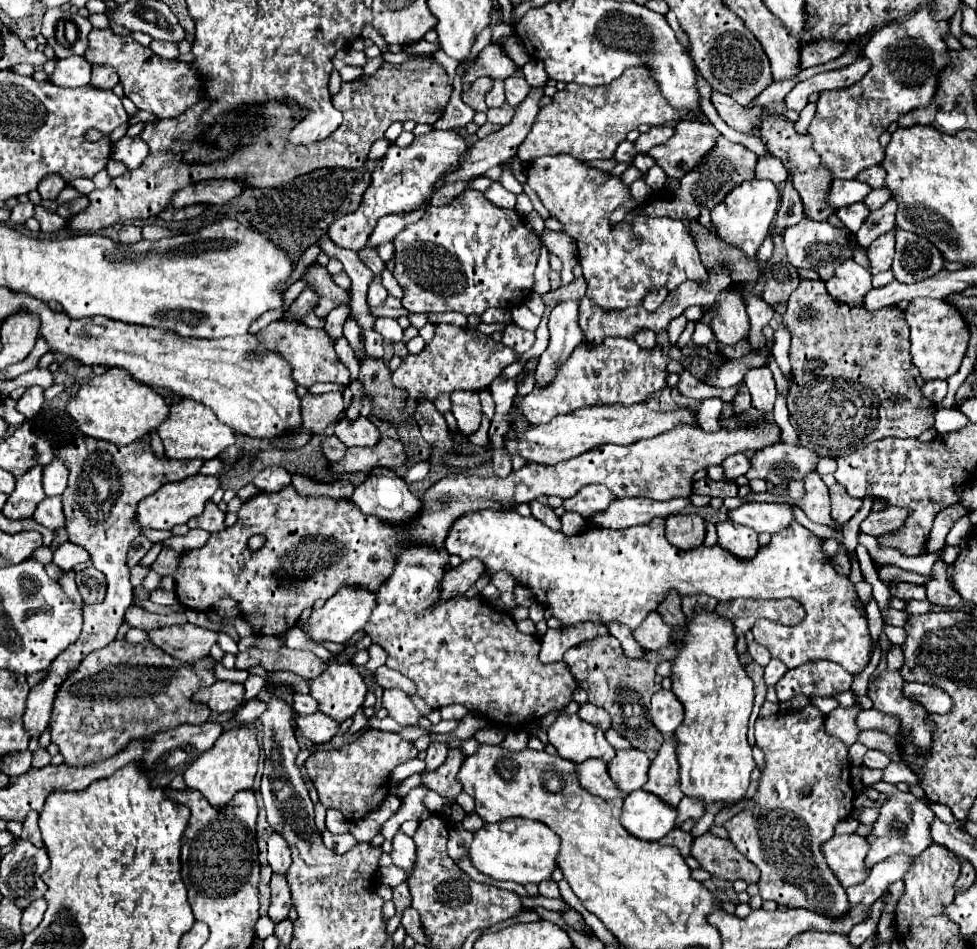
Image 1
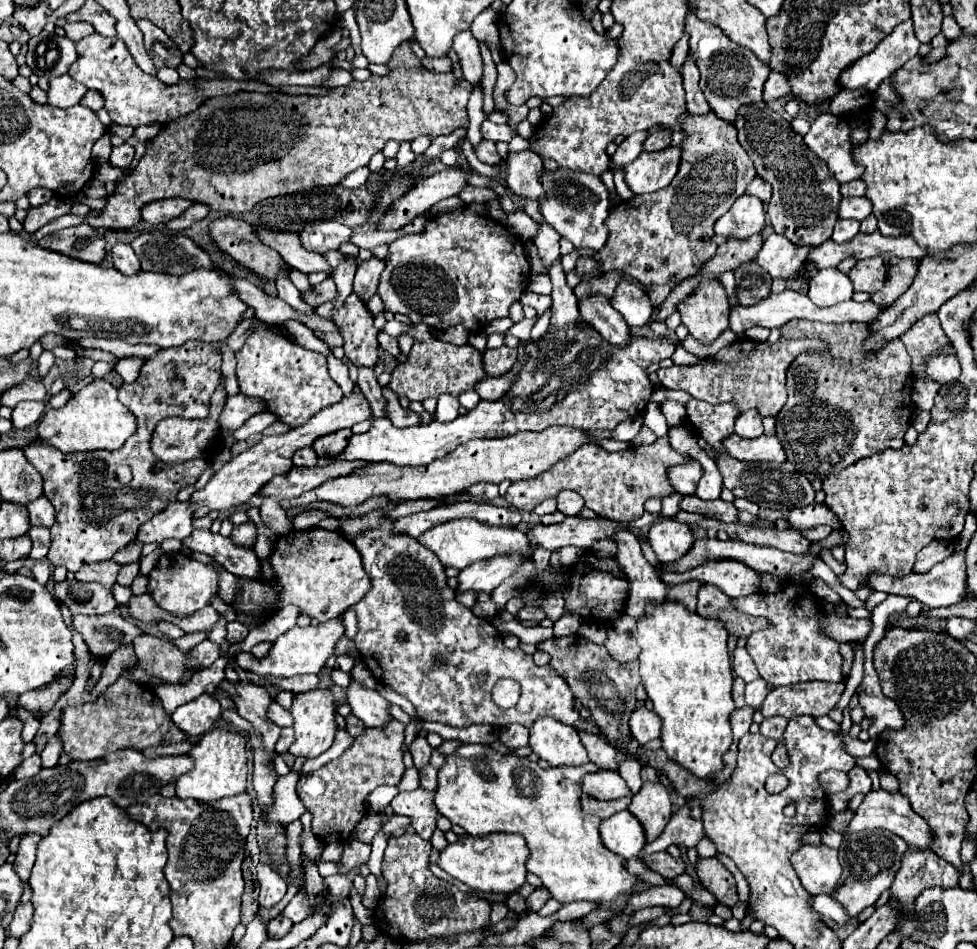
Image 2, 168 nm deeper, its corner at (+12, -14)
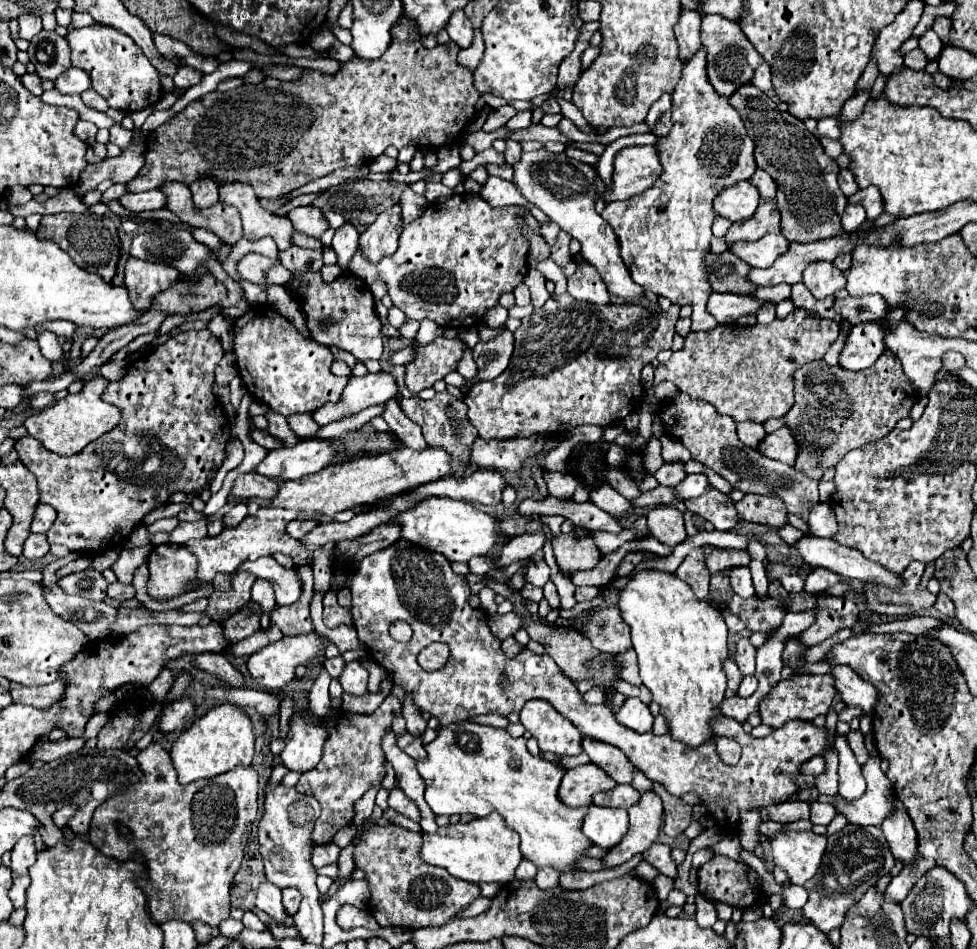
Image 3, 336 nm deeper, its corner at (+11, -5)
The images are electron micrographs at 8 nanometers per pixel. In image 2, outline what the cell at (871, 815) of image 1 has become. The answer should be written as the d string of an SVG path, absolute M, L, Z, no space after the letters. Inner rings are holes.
M871 790L865 800L861 802L861 806L855 810L851 824L847 826L847 832L861 832L861 830L873 830L873 828L881 828L881 830L889 830L897 836L901 836L907 844L917 844L919 848L929 848L929 844L933 842L929 826L925 824L925 820L913 812L909 800L901 794L901 792L887 792L887 790Z

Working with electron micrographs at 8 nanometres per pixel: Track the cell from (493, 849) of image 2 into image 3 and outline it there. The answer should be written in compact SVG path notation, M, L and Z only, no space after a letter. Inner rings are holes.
M488 815L486 819L472 819L470 823L456 823L440 829L432 835L424 833L424 845L420 849L422 861L430 865L444 867L450 875L470 881L470 883L510 883L514 879L514 871L522 861L520 855L520 839L516 831L510 831L506 823L502 823L500 815Z

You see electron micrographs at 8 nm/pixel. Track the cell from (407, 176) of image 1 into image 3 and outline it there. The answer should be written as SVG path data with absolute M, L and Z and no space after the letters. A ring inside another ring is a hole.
M314 205L292 209L288 213L288 219L292 221L296 231L300 231L304 235L310 235L310 237L320 237L324 231L330 229L330 223L322 215L322 211Z

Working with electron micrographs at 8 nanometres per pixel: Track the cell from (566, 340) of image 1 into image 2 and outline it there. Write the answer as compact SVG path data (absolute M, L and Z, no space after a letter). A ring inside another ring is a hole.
M557 258L553 262L553 266L549 268L549 278L553 282L553 318L551 318L551 326L565 326L571 324L575 320L579 320L579 312L577 312L577 298L573 294L573 288L569 288L567 280L565 280L565 270L561 266L561 258Z

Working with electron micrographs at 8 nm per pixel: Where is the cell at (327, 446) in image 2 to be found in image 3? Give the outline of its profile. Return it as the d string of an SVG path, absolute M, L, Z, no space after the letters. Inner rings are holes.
M306 413L290 415L288 421L290 421L290 429L292 429L300 439L310 439L310 437L314 437L314 435L320 431L320 427L314 423L314 419L312 419L310 413L308 413L308 415L306 415Z

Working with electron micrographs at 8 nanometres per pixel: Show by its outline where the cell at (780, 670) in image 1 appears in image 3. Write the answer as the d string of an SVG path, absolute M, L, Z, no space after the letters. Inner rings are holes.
M746 675L746 677L742 679L742 683L740 683L738 695L740 695L740 697L750 697L750 695L756 691L756 687L758 687L758 679L756 679L754 675Z

